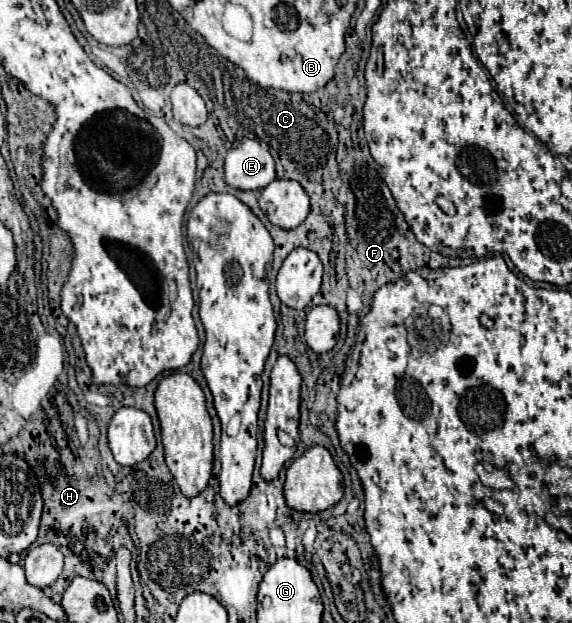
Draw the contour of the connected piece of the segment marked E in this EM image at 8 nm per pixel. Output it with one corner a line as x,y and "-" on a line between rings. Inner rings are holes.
243,138
225,156
225,182
237,190
261,190
275,180
275,162
257,140

